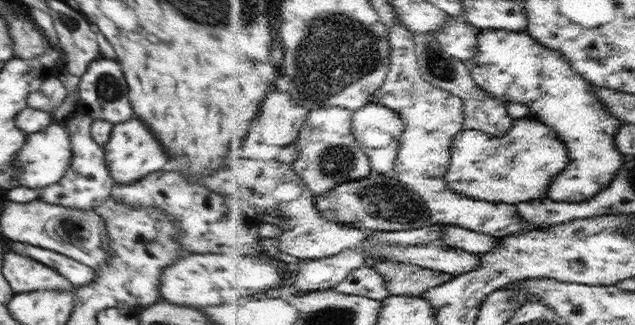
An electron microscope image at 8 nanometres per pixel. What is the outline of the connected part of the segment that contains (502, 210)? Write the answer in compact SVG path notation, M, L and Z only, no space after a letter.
M400 21L391 29L389 36L393 44L391 70L377 95L377 101L397 111L408 124L401 139L394 174L426 200L433 215L433 223L464 226L497 238L524 235L528 231L536 231L538 227L550 229L548 225L532 225L526 220L522 221L522 214L516 205L471 198L450 187L447 175L453 165L454 140L465 130L464 101L460 95L422 77L418 65L418 34L409 26Z

